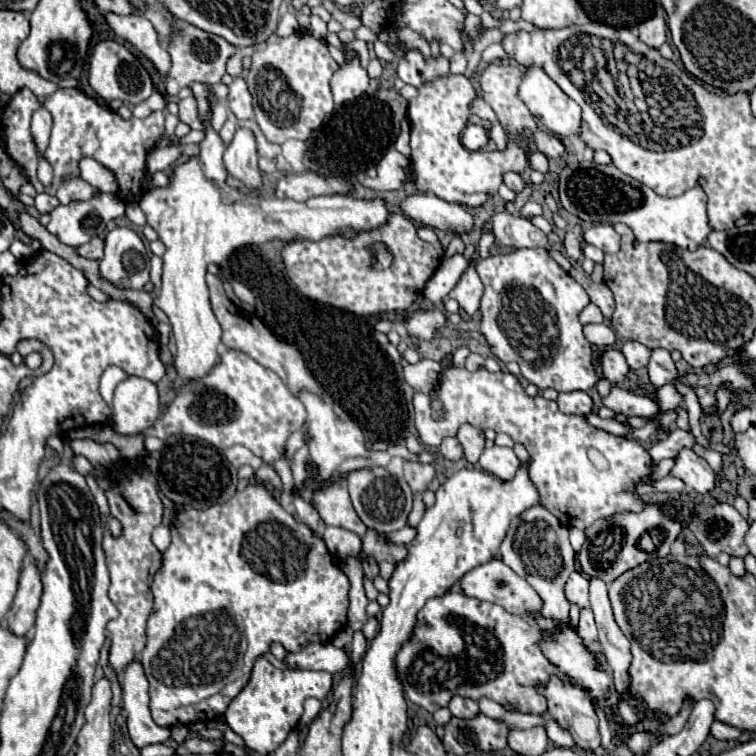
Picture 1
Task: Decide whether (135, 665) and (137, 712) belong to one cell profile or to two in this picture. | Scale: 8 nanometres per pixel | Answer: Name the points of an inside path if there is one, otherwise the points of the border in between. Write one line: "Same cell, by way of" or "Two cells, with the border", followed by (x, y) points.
Same cell, by way of (134, 709)

